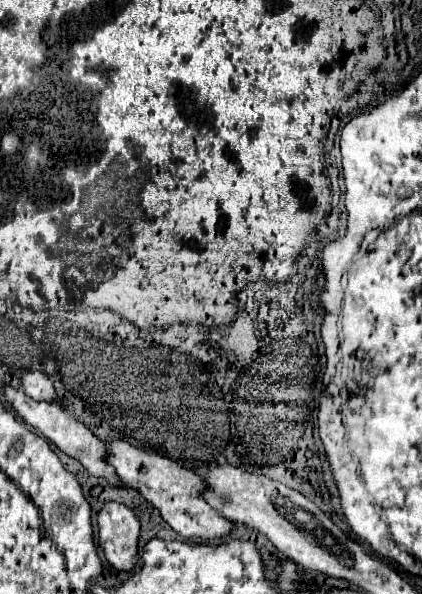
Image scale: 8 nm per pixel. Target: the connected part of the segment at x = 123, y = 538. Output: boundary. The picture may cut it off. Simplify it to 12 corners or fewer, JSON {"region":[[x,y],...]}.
{"region":[[107,502],[99,512],[99,546],[119,572],[137,564],[139,520]]}

